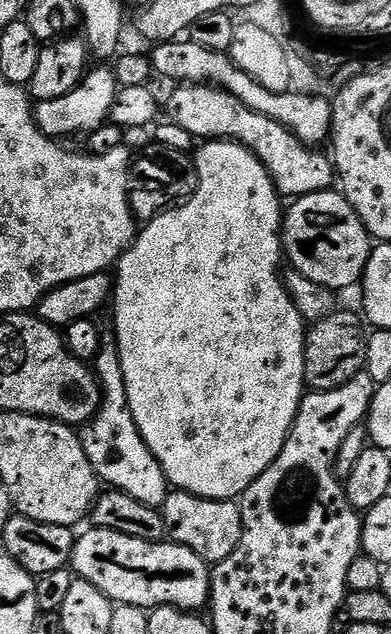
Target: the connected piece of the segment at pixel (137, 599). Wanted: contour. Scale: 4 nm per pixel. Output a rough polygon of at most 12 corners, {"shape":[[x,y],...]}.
{"shape":[[89,527],[71,568],[110,601],[201,611],[210,562]]}

